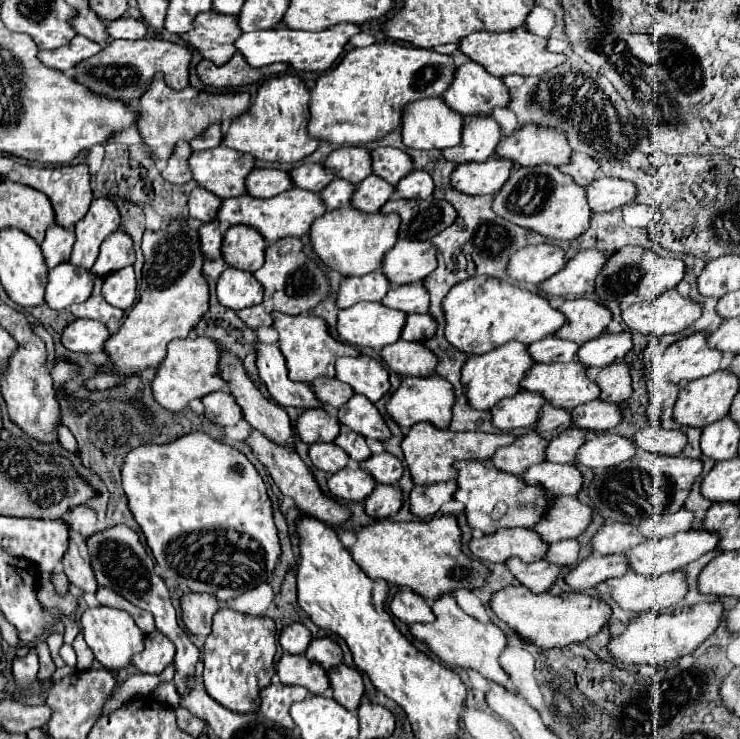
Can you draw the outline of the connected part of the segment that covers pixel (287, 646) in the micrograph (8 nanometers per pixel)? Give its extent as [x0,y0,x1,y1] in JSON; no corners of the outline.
[280,623,312,655]

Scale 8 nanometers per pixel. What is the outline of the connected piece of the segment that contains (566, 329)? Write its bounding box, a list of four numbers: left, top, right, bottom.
[556,299,612,345]

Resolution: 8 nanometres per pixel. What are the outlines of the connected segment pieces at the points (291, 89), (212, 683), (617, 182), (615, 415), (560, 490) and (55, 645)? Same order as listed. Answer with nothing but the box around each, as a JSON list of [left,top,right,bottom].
[[224,75,320,163],[202,607,276,713],[586,177,636,213],[570,399,622,431],[522,463,584,497],[46,631,64,667]]

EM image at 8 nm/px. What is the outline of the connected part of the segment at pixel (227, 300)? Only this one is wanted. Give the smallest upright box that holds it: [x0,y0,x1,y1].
[216,267,264,311]

